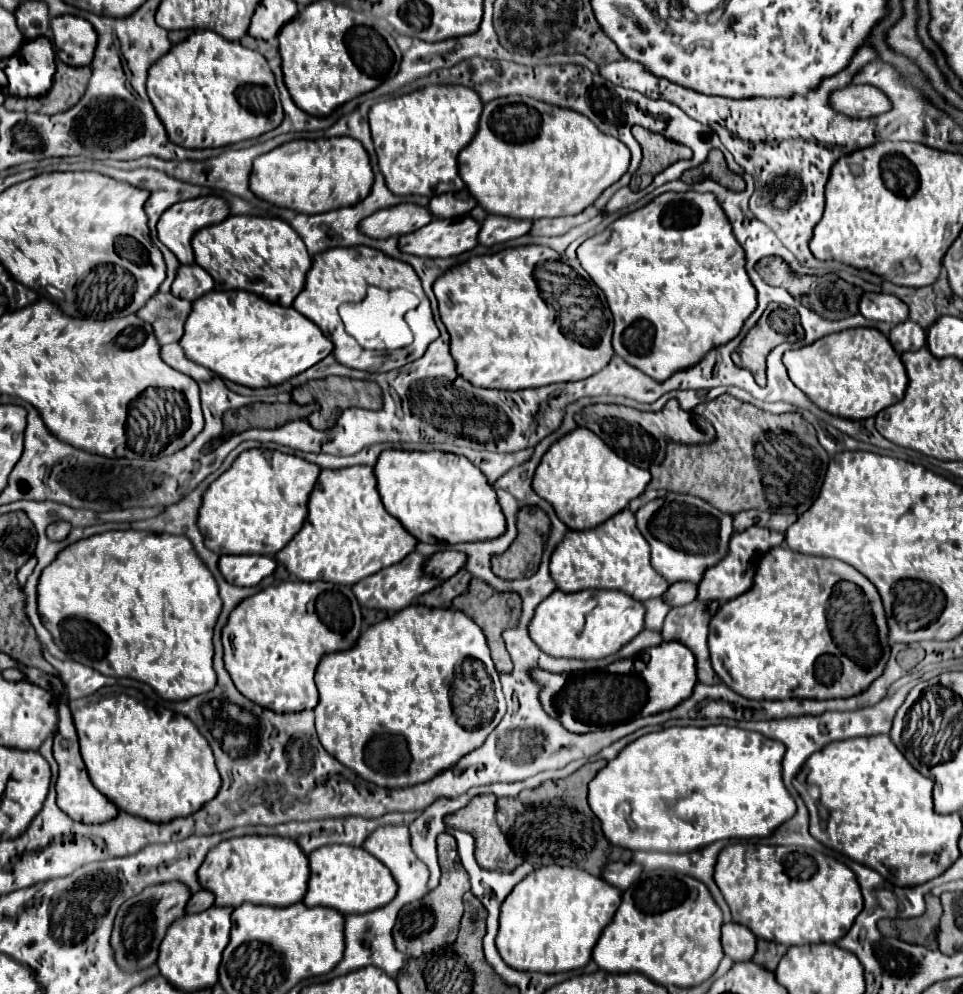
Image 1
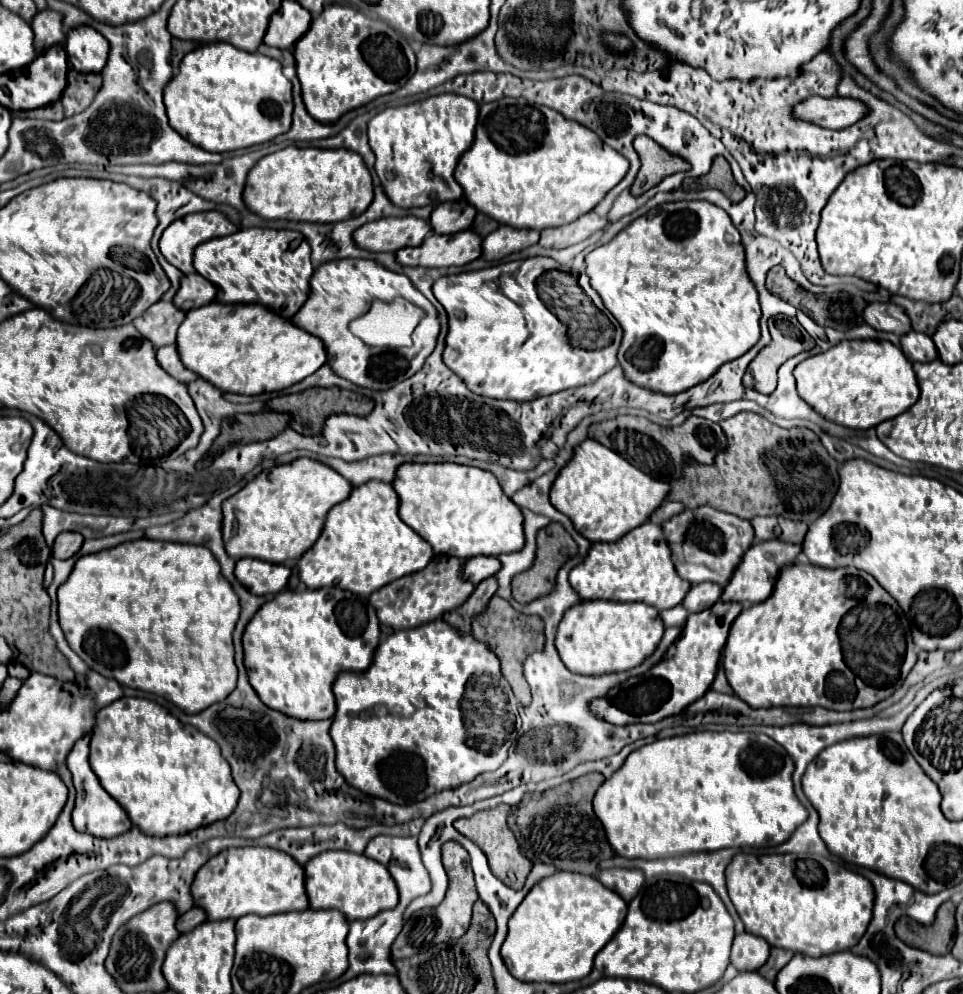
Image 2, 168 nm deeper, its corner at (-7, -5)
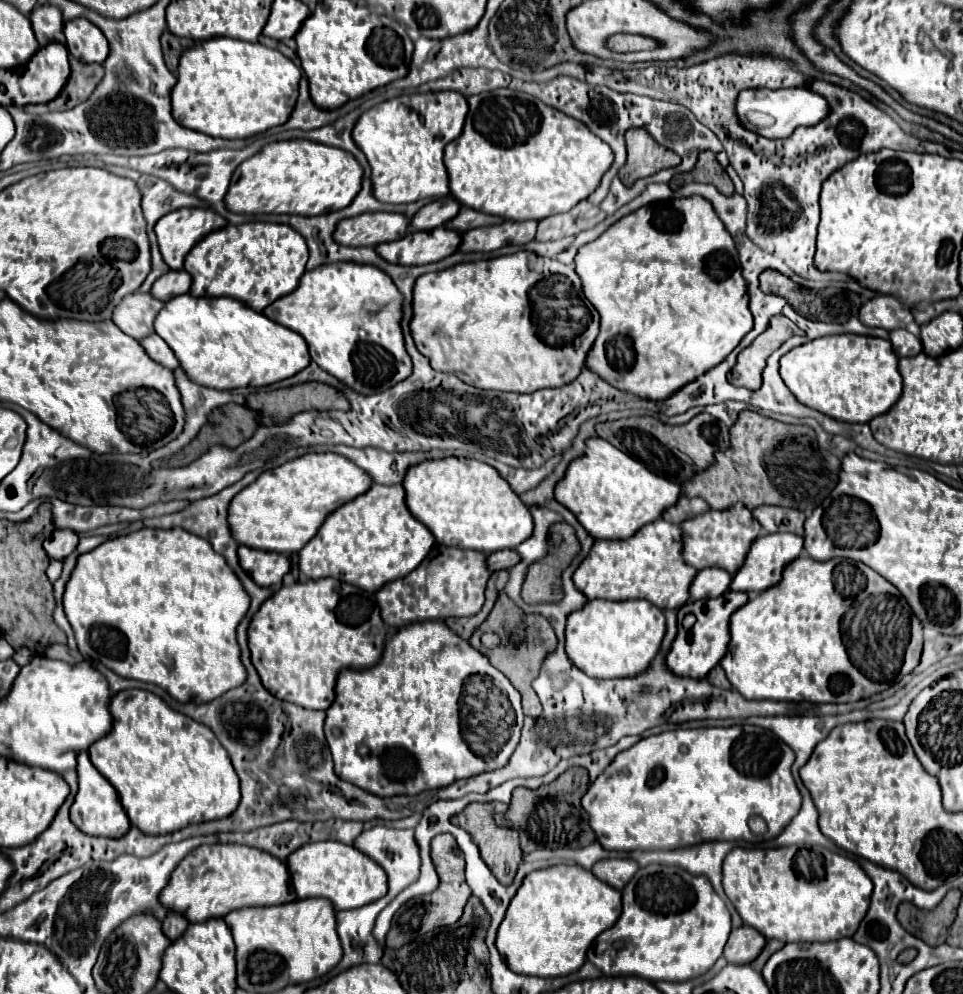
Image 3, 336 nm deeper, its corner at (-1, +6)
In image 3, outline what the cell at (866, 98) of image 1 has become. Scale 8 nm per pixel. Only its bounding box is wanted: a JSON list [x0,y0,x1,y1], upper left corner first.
[736,86,830,138]

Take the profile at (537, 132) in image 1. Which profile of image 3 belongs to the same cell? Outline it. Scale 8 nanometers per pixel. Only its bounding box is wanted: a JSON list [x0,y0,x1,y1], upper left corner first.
[444,88,614,220]

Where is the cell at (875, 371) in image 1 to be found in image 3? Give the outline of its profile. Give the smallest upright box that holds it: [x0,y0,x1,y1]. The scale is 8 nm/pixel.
[780,334,902,424]

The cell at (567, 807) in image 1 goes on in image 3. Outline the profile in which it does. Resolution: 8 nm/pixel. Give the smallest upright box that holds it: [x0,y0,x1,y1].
[504,768,596,854]

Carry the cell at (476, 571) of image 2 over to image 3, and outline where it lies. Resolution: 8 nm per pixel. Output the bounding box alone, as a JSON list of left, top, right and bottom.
[486,550,518,570]

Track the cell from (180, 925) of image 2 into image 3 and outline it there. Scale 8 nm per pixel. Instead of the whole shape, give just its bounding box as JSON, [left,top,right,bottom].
[162,912,188,940]

